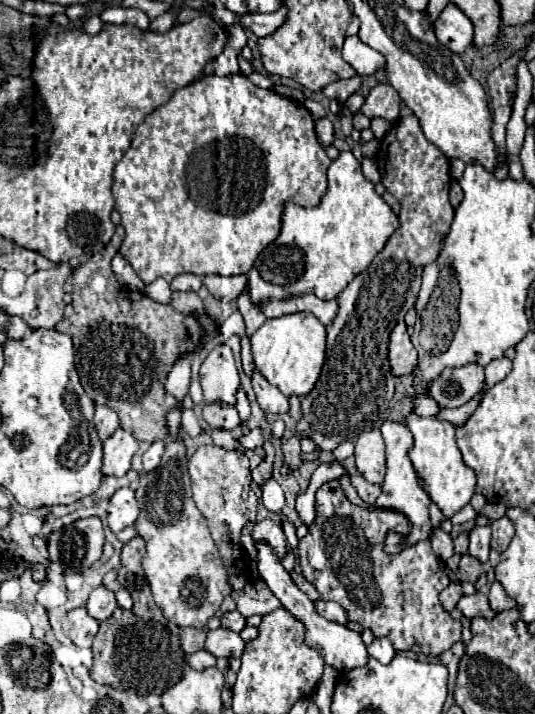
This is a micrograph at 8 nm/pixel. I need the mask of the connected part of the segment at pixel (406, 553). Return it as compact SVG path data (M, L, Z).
M338 480L326 482L316 492L316 520L308 528L308 534L298 544L298 556L304 578L316 586L316 590L322 594L324 600L338 602L352 622L362 624L362 628L370 628L376 638L384 636L392 640L392 646L396 650L416 650L426 656L438 656L444 650L452 648L456 642L460 642L462 624L454 618L450 618L448 612L442 610L438 602L438 594L450 584L450 578L446 572L438 568L438 556L432 552L430 540L422 540L414 546L406 546L404 550L396 554L384 552L386 534L396 532L402 536L408 536L410 524L408 520L390 510L374 510L368 512L360 506L354 506L344 496Z

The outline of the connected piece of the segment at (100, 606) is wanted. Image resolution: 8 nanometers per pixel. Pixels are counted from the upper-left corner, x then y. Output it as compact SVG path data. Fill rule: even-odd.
M98 586L88 602L86 602L86 610L92 618L96 620L108 620L112 616L112 612L116 610L116 598L114 598L114 592L110 592L106 586Z

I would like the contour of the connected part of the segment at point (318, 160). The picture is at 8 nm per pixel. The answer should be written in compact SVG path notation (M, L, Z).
M230 74L230 76L204 76L184 88L178 88L172 92L170 100L150 112L144 122L136 128L134 140L122 160L116 164L114 170L114 186L112 194L116 198L116 210L122 216L122 226L126 230L126 236L120 246L120 254L132 264L136 276L150 284L158 278L164 278L166 282L172 282L178 274L196 274L196 276L234 276L234 274L248 274L258 254L278 236L280 232L280 214L284 208L284 202L294 202L300 206L316 206L326 192L326 170L332 160L326 156L324 148L318 144L314 134L314 120L310 112L304 108L302 102L288 100L286 96L280 96L276 92L262 90L254 86L246 76L242 74Z

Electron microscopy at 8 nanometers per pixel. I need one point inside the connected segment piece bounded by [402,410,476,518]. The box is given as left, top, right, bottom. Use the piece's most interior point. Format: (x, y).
(450, 483)

